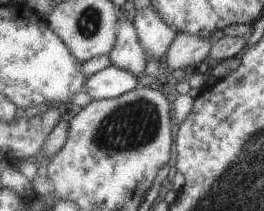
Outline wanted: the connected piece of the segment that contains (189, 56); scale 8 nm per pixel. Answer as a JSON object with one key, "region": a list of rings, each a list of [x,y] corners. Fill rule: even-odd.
{"region":[[[186,32],[178,33],[164,57],[166,69],[181,74],[198,66],[209,56],[212,39],[202,39]]]}

